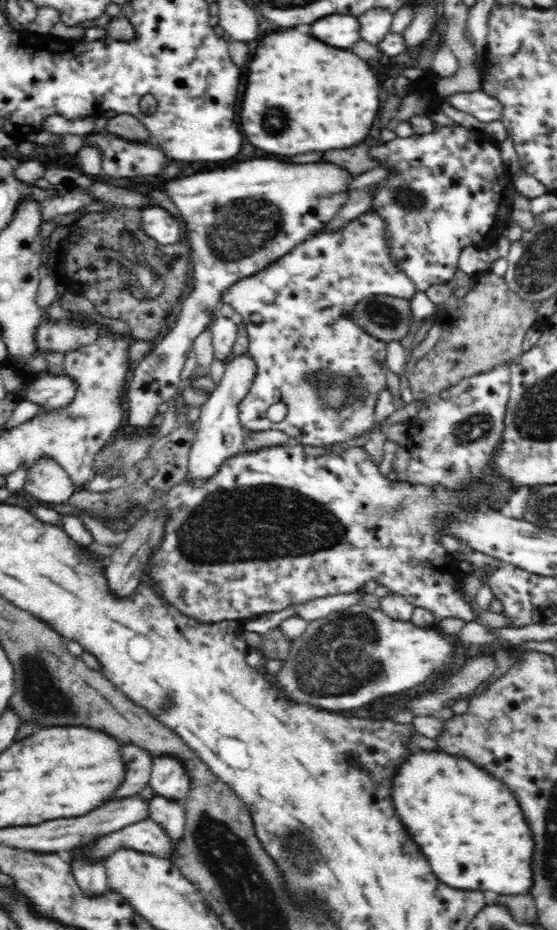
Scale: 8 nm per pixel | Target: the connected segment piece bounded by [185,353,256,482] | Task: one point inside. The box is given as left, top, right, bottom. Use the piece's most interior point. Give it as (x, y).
(219, 434)

